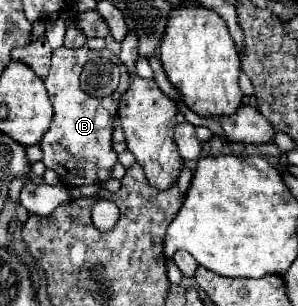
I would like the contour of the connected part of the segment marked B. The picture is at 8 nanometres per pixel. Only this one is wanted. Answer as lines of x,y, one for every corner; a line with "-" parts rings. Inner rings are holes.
60,47
60,49
54,51
50,73
44,79
50,101
54,105
54,119
52,119
48,133
40,141
40,147
42,147
42,153
44,153
42,163
48,169
56,171
60,183
64,183
68,187
106,183
110,179
112,167
116,165
116,151
112,149
112,123
114,123
114,117
116,117
116,111
118,111
120,97
128,89
132,77
128,75
126,67
122,65
120,67
120,85
110,97
94,99
94,97
86,95
80,89
78,77
80,77
82,67
90,59
98,59
98,57
112,61
106,49
92,51
88,47
80,47
80,49

